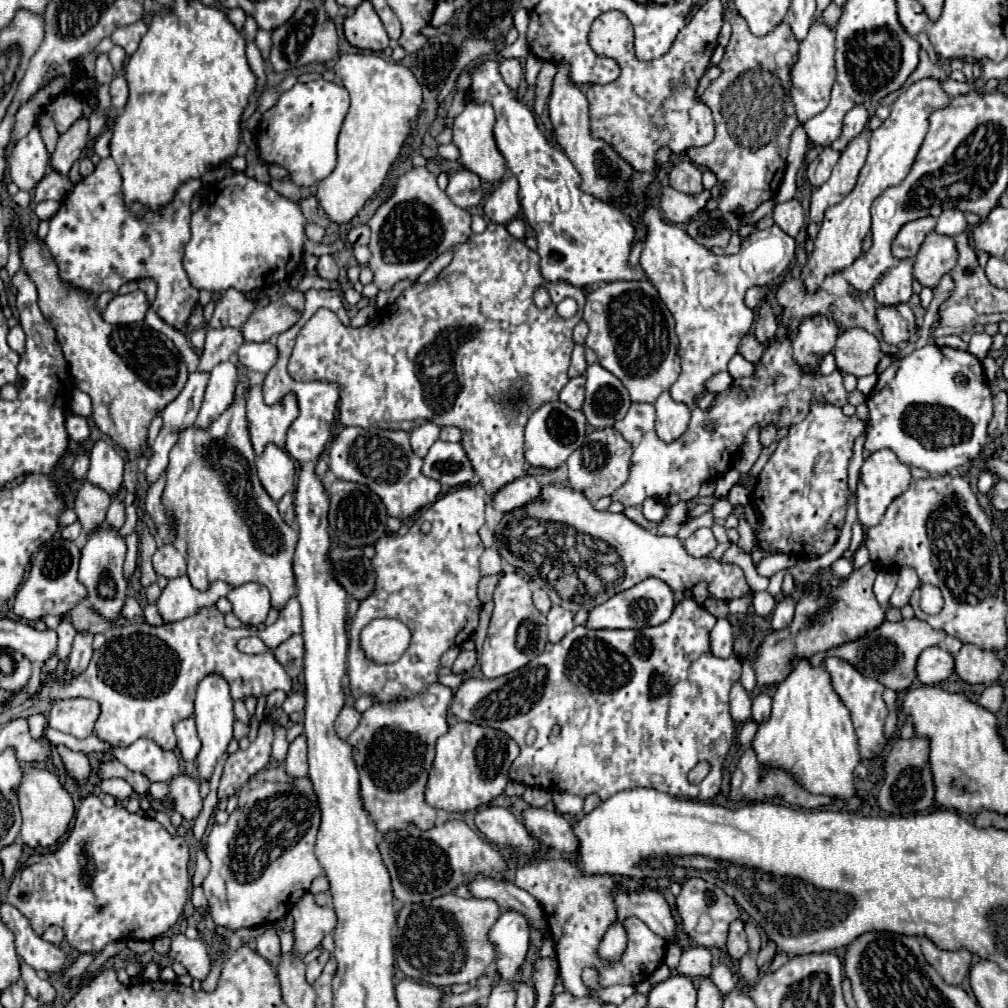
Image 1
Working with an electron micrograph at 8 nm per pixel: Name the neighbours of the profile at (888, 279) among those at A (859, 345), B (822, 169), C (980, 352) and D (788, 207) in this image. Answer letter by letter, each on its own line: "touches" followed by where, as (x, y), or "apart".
A: apart
B: apart
C: apart
D: apart

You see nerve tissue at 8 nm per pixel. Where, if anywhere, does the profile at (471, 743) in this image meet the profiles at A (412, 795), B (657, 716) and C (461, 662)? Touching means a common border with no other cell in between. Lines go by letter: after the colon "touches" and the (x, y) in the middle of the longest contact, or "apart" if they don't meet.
A: touches (430, 769)
B: touches (501, 731)
C: apart

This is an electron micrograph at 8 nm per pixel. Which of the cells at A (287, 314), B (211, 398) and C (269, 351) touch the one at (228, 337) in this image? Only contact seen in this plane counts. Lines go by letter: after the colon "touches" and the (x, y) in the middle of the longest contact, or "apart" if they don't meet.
A: touches (242, 334)
B: touches (219, 364)
C: touches (239, 347)

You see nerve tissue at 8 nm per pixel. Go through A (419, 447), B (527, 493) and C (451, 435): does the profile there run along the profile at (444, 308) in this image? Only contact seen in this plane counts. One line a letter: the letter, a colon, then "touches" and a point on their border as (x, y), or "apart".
A: touches (424, 423)
B: touches (506, 482)
C: touches (457, 427)

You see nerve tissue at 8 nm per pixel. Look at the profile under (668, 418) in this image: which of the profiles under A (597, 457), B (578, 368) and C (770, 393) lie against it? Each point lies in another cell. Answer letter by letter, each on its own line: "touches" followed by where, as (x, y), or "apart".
A: apart
B: apart
C: touches (674, 439)

